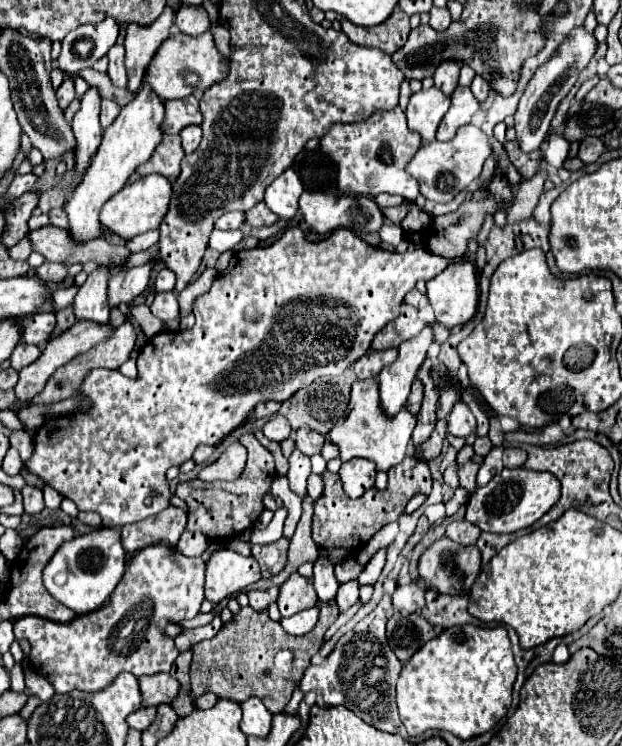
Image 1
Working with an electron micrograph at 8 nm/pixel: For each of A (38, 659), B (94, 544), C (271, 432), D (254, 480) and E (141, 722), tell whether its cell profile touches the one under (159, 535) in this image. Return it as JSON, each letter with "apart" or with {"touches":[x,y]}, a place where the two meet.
{"A":{"touches":[152,545]},"B":{"touches":[121,543]},"C":"apart","D":{"touches":[186,522]},"E":"apart"}

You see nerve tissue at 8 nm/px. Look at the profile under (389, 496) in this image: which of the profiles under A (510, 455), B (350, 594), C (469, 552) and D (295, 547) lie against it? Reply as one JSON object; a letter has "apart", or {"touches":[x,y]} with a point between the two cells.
{"A":"apart","B":"apart","C":"apart","D":{"touches":[310,527]}}

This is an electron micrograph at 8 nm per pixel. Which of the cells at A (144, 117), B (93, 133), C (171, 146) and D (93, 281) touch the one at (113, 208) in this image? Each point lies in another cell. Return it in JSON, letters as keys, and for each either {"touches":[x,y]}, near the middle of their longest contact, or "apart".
{"A":{"touches":[107,201]},"B":"apart","C":{"touches":[160,174]},"D":"apart"}

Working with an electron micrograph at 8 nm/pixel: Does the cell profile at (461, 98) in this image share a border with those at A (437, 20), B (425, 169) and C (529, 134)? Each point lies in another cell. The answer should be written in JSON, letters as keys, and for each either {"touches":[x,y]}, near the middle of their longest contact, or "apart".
{"A":"apart","B":{"touches":[454,135]},"C":"apart"}

